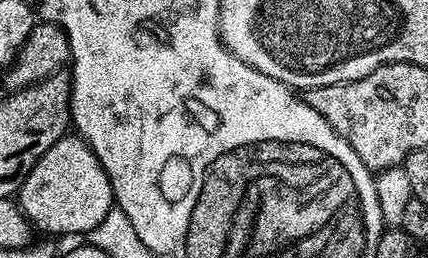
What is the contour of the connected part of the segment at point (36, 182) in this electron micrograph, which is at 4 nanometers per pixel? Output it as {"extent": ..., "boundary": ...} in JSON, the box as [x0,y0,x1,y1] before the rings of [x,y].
{"extent":[18,135,114,235],"boundary":[[[66,135],[34,163],[20,185],[18,204],[33,230],[44,235],[80,233],[86,235],[114,208],[110,179],[98,163],[92,148],[75,135]]]}

